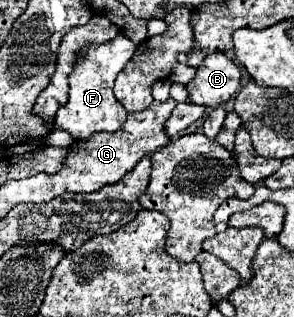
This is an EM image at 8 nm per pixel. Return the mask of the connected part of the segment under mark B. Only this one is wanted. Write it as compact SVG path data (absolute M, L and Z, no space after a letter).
M213 52L201 62L197 74L187 84L189 102L217 108L239 90L239 80L237 64L223 52Z

